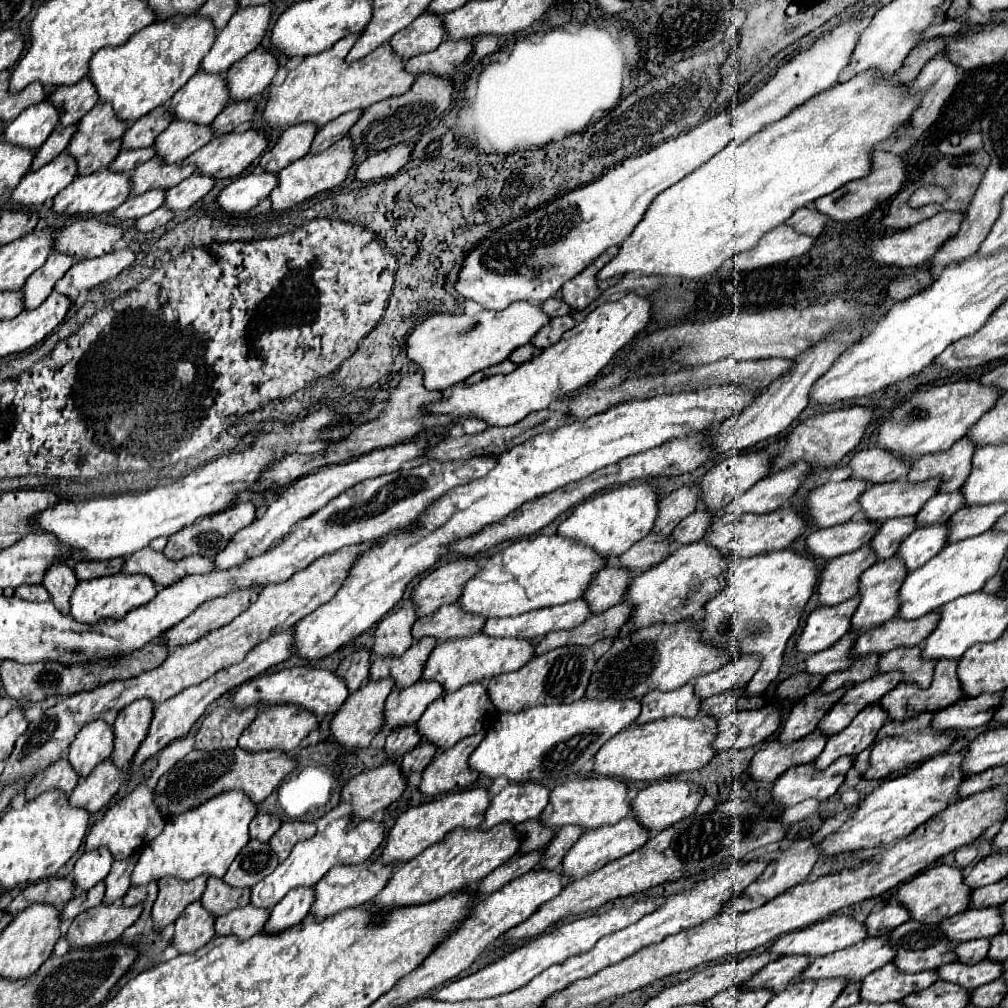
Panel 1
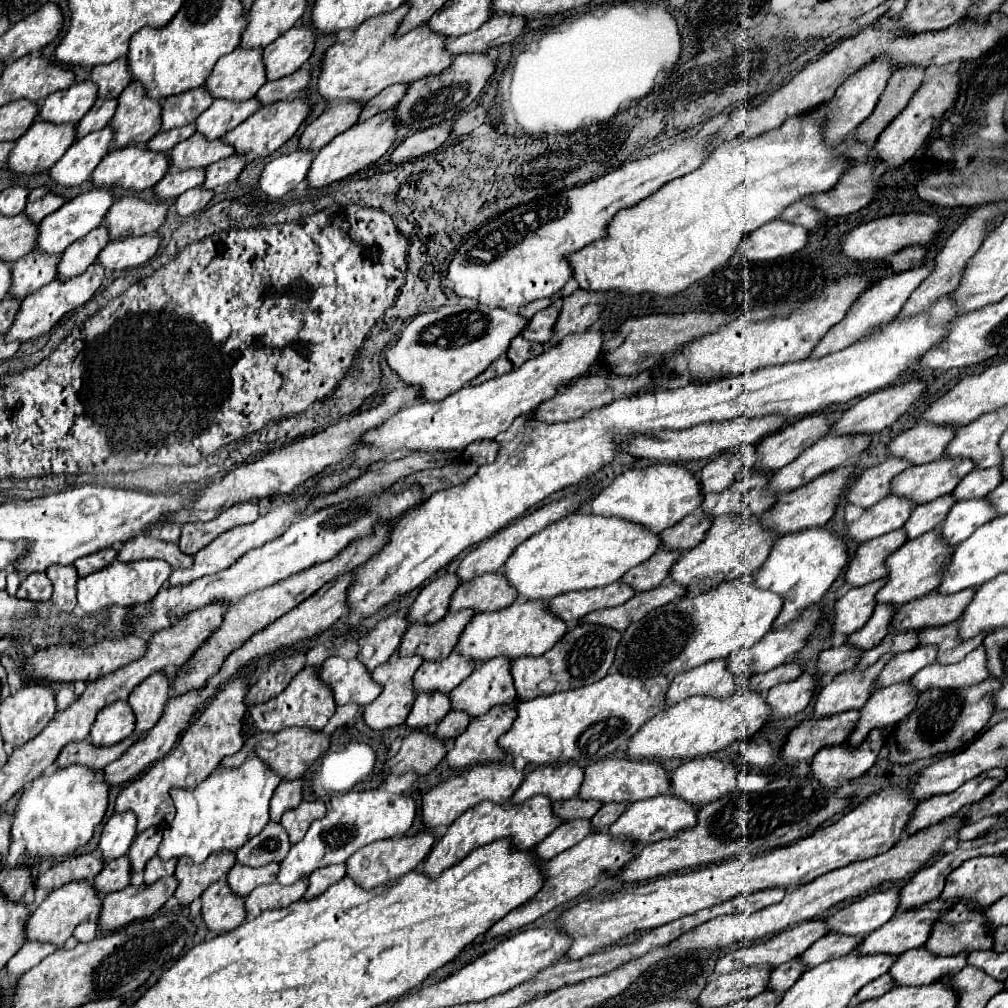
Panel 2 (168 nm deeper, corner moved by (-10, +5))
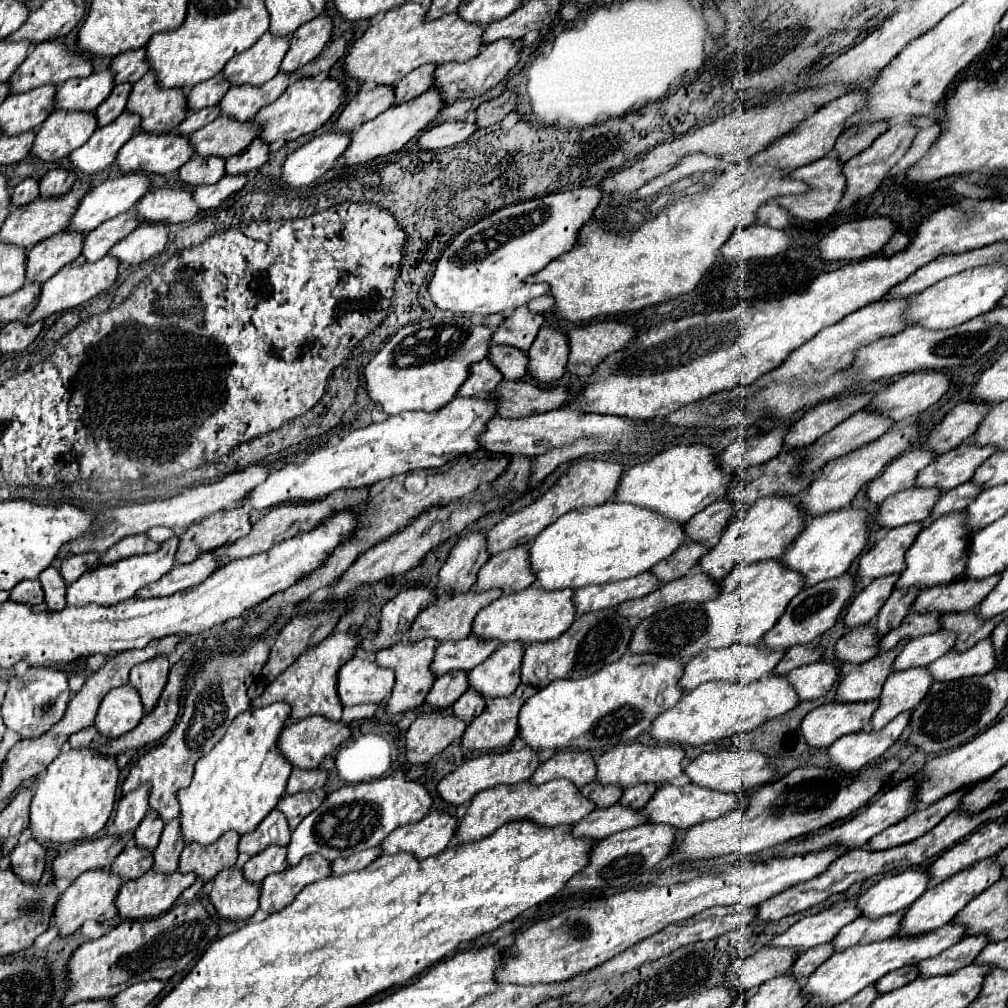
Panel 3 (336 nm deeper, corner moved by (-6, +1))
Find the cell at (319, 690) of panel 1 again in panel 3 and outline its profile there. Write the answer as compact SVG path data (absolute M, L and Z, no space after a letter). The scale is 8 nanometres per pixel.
M351 658L341 670L339 670L339 698L343 702L343 706L355 706L355 704L381 704L391 696L395 684L395 672L391 672L389 668L381 668L377 666L377 662L369 662L369 660L361 660L361 658Z

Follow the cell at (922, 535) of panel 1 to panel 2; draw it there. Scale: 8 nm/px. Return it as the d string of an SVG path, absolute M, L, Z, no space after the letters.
M983 500L955 502L955 506L949 510L947 518L941 524L939 536L947 544L957 546L959 542L967 540L979 526L983 526L993 518L995 518L995 512L991 512L991 508L983 504Z

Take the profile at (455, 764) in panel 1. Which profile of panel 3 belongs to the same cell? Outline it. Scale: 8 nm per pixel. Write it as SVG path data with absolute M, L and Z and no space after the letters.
M521 684L511 696L493 698L487 702L483 714L479 714L463 734L463 746L469 750L497 750L509 746L519 732L519 710L525 700L539 688Z

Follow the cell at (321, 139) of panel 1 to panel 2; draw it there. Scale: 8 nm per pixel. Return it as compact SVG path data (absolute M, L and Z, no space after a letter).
M395 84L395 86L391 86L391 88L385 88L383 92L379 92L379 96L371 98L371 100L363 106L363 110L361 110L359 118L357 118L357 124L369 120L371 116L375 116L375 114L379 114L379 112L385 112L385 110L393 108L393 106L403 98L403 92L405 92L405 90L407 90L407 84Z

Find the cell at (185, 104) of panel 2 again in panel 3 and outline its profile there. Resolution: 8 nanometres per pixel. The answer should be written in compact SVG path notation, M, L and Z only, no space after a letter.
M223 74L213 76L211 80L197 84L195 88L189 90L187 100L189 100L189 110L199 110L205 106L215 106L221 102L221 98L225 96L225 92L231 88L231 84L225 80Z

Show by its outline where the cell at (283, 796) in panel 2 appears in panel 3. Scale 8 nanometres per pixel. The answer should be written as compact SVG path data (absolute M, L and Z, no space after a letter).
M293 768L285 794L305 792L305 790L317 792L317 790L321 790L327 784L327 778L329 778L329 774L325 770L319 770L319 768L315 768L315 770L299 770L299 768Z

